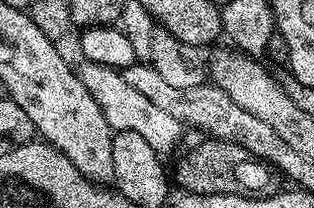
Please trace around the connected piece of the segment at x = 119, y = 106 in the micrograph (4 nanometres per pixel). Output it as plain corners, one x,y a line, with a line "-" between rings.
84,61
81,66
78,69
80,82
84,84
86,91
90,91
90,95
94,95
94,99
98,99
98,107
102,107
106,123
110,123
116,133
134,131
142,135
142,139
146,139
146,143
150,143
150,147
154,147
154,151
161,155
167,155
179,143
180,136
186,133
185,126
174,119
174,115
169,115
166,111
161,111
155,103
150,103
146,95
139,94
134,91
134,87
127,85
123,72
98,61

